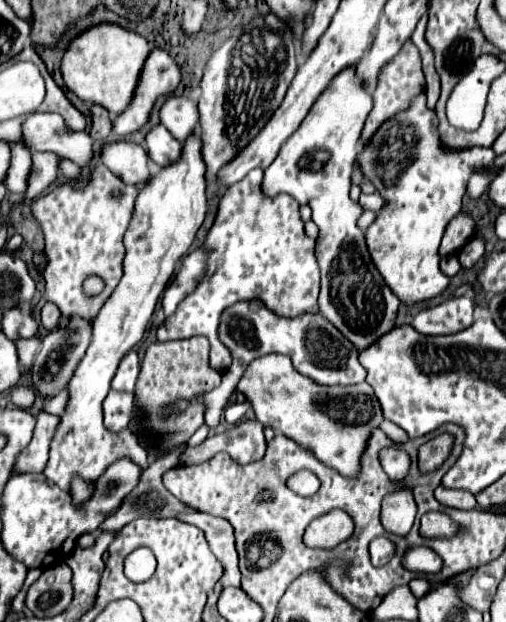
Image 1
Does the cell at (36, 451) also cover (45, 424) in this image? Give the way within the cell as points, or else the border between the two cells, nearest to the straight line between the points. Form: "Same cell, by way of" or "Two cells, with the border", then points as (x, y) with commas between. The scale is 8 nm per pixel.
Same cell, by way of (42, 436)

